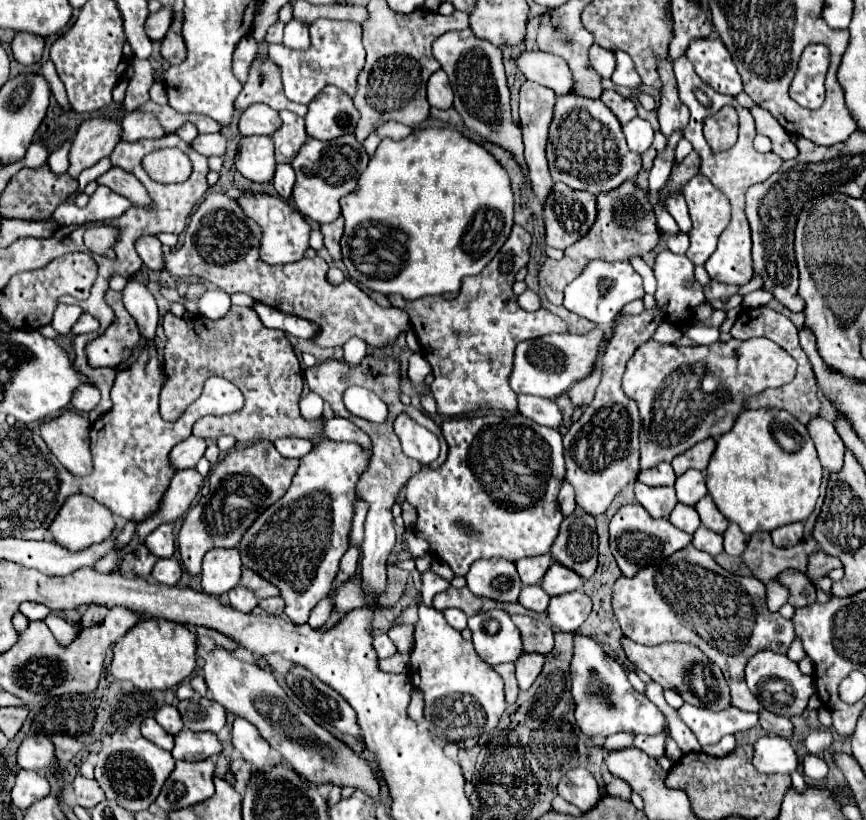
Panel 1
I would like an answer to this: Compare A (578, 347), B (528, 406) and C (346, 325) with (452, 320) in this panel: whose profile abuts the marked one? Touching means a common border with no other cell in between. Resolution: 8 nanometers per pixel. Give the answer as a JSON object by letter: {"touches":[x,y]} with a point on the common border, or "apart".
{"A":{"touches":[514,352]},"B":{"touches":[517,403]},"C":{"touches":[406,313]}}

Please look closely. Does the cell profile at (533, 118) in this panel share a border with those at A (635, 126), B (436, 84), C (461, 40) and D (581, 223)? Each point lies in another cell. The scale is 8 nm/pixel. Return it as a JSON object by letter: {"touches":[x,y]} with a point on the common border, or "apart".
{"A":"apart","B":"apart","C":{"touches":[523,149]},"D":{"touches":[549,193]}}

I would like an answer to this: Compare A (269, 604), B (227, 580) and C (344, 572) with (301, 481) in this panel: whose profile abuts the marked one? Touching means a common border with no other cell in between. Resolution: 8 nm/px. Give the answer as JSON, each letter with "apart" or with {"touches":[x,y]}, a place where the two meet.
{"A":{"touches":[284,603]},"B":{"touches":[239,556]},"C":{"touches":[339,564]}}

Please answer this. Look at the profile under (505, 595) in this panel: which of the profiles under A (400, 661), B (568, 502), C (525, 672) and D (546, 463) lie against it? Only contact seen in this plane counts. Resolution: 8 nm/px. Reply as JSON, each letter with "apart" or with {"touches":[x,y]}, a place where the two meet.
{"A":"apart","B":"apart","C":"apart","D":{"touches":[488,558]}}

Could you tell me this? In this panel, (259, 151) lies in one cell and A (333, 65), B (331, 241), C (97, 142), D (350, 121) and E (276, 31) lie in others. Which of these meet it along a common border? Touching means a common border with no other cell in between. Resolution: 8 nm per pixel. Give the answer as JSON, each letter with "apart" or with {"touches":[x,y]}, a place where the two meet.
{"A":"apart","B":"apart","C":"apart","D":"apart","E":"apart"}

